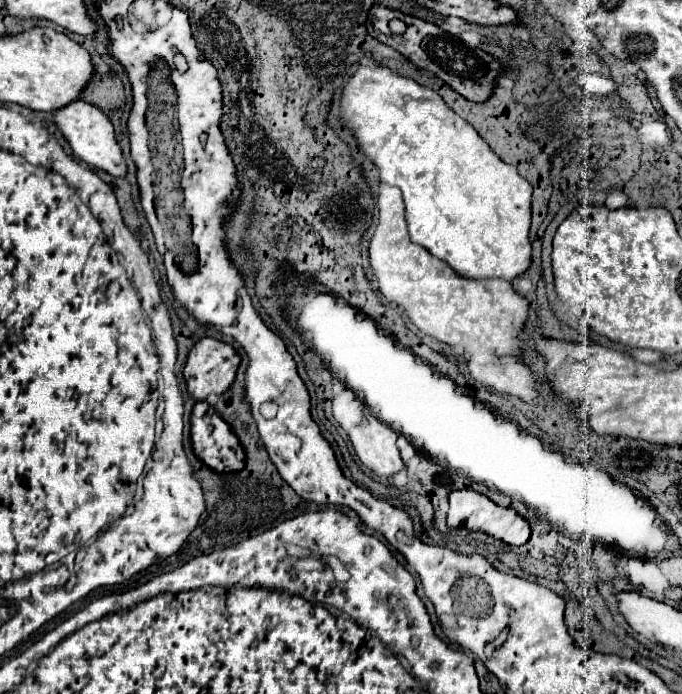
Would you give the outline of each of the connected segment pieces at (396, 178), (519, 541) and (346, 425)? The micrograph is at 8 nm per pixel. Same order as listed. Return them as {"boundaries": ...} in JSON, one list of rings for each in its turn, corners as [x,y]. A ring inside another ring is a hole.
{"boundaries":[[[[361,65],[357,69],[357,73],[349,79],[347,87],[343,89],[343,101],[341,101],[341,119],[343,123],[351,129],[351,133],[357,137],[359,141],[359,149],[377,165],[379,173],[381,173],[381,181],[393,187],[399,187],[403,193],[403,201],[405,201],[405,215],[407,215],[407,225],[409,225],[409,235],[411,241],[425,247],[433,257],[445,261],[459,277],[465,279],[505,279],[505,281],[513,281],[519,275],[523,275],[529,267],[531,267],[531,241],[529,241],[529,227],[531,227],[531,193],[533,187],[529,185],[527,179],[523,179],[517,169],[513,165],[503,163],[491,149],[489,145],[479,137],[479,133],[461,117],[457,117],[441,99],[441,95],[437,95],[433,89],[419,85],[417,81],[409,79],[409,77],[401,77],[397,73],[393,73],[389,67],[367,67]]],[[[461,489],[461,491],[451,491],[449,493],[449,513],[447,513],[447,523],[449,527],[469,527],[477,531],[485,531],[499,541],[507,545],[523,545],[531,537],[529,523],[511,507],[499,507],[493,503],[489,497],[473,491],[473,489]]],[[[347,387],[339,395],[333,397],[333,417],[343,427],[343,431],[349,435],[359,461],[365,467],[369,467],[375,475],[391,477],[391,475],[399,473],[401,469],[405,469],[401,455],[399,455],[399,449],[395,445],[397,433],[393,433],[393,429],[389,429],[389,425],[385,425],[383,421],[379,421],[377,417],[373,417],[365,409],[367,407],[357,397],[353,397],[353,391]]]]}

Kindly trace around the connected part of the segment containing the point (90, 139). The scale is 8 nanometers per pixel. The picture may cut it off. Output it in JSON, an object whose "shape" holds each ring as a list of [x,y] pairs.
{"shape":[[[75,101],[73,105],[61,109],[61,113],[55,113],[55,121],[57,127],[61,129],[61,133],[67,137],[71,149],[75,151],[75,155],[97,167],[107,171],[113,177],[125,177],[127,175],[127,163],[123,159],[123,151],[115,139],[115,131],[113,131],[113,123],[109,121],[109,117],[95,105],[89,105],[85,101]]]}

